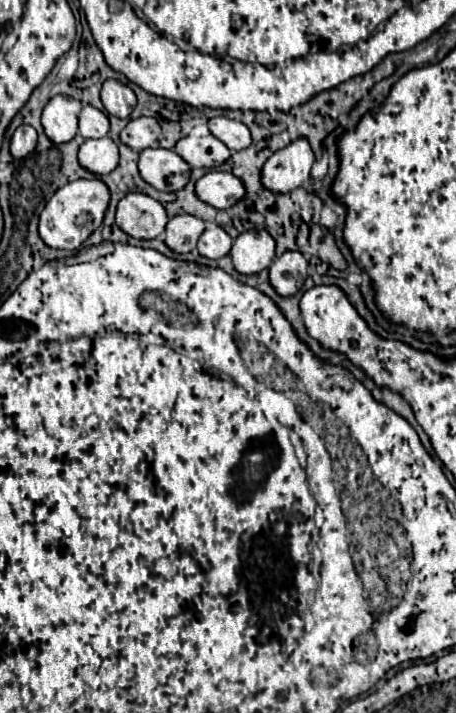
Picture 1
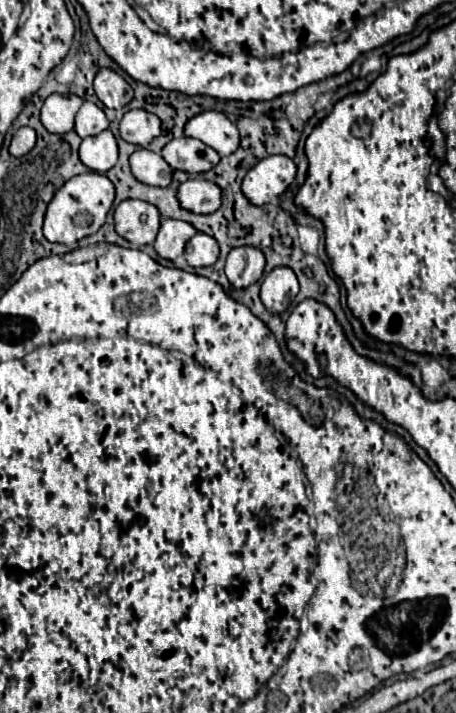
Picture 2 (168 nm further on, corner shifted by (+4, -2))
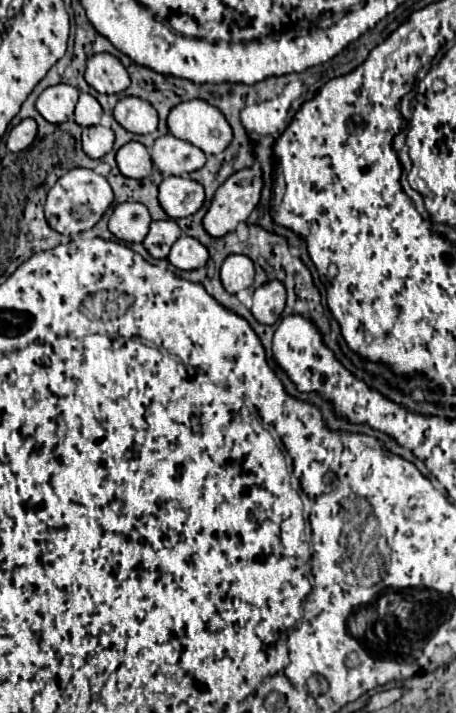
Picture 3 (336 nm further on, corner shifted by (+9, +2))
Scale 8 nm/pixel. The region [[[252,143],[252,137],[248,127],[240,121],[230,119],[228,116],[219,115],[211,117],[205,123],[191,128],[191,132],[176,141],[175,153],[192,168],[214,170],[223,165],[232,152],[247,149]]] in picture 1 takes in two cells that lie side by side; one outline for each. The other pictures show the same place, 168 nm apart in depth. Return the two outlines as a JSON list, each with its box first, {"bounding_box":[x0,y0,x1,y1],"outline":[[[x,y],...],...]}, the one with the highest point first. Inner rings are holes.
[{"bounding_box":[205,115,252,152],"outline":[[[219,115],[205,121],[209,132],[219,141],[222,141],[230,152],[247,149],[252,143],[248,127],[240,121],[230,119],[228,116]]]},{"bounding_box":[175,124,231,170],"outline":[[[207,124],[191,128],[191,132],[176,141],[175,153],[192,168],[214,170],[223,165],[231,156],[230,149],[214,137]]]}]

